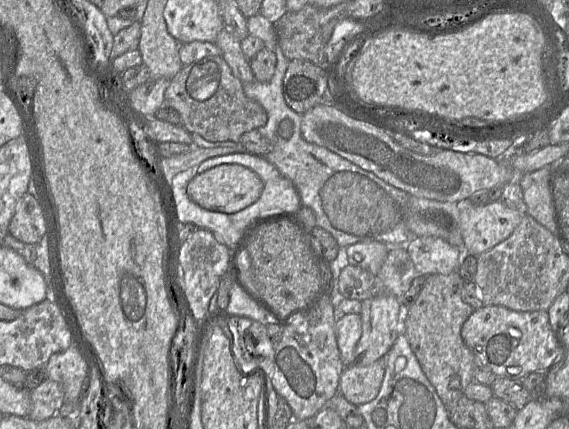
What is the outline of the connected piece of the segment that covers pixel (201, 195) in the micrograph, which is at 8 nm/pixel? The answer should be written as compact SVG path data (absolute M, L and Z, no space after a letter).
M238 164L216 166L196 175L187 186L189 198L209 211L232 214L254 204L262 195L264 183L253 170Z

